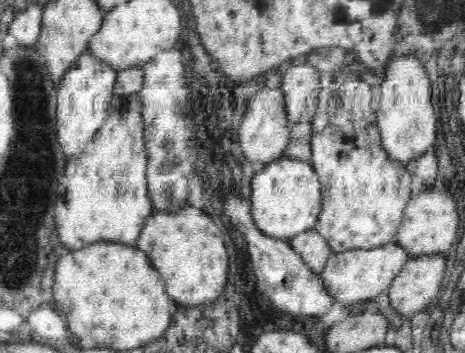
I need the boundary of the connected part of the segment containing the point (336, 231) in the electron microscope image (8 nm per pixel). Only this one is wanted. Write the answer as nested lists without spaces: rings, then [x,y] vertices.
[[[338,76],[330,86],[321,88],[313,119],[310,161],[321,183],[322,208],[314,230],[323,236],[334,253],[356,248],[378,248],[395,242],[406,205],[411,201],[412,175],[405,165],[388,158],[381,146],[377,114],[370,108],[370,84],[356,76]]]

